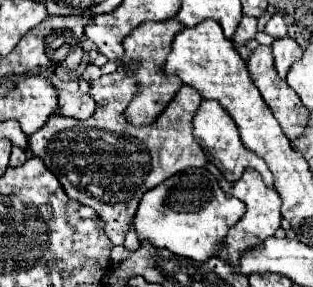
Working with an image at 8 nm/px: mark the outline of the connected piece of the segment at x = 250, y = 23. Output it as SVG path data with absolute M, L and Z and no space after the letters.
M245 16L239 24L239 28L235 30L235 36L233 36L233 42L235 44L247 44L249 40L253 40L257 34L257 20L255 18L249 18Z

